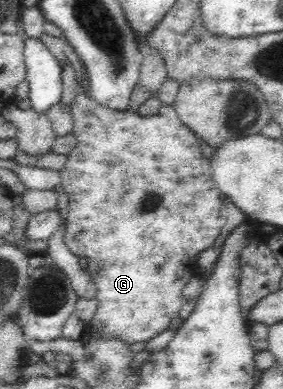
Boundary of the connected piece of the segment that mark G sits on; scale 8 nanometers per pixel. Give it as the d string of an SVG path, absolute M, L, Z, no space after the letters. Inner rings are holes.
M79 90L76 98L74 98L74 102L72 102L70 111L74 119L73 133L78 137L78 144L68 154L66 166L59 171L62 179L60 188L70 198L66 245L76 257L86 257L88 259L90 266L88 266L87 270L92 275L97 288L95 298L98 299L99 305L87 327L92 329L92 331L98 330L105 338L120 338L131 344L145 342L150 340L150 338L154 338L154 336L163 334L164 330L169 329L172 318L179 316L179 310L184 302L184 299L182 299L182 288L188 284L192 277L198 275L200 254L216 244L227 223L227 200L222 196L220 187L214 182L210 162L202 155L195 134L185 124L180 122L173 105L162 106L158 114L146 116L128 110L119 111L106 108L94 102L88 94L84 95Z

